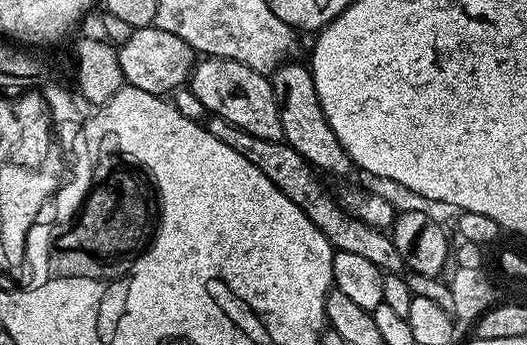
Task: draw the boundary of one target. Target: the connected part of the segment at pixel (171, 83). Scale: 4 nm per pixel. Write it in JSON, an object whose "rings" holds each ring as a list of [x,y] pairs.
{"rings":[[[167,26],[137,27],[125,43],[119,44],[124,82],[133,91],[145,91],[164,97],[189,82],[192,69],[198,62],[198,55],[192,52],[193,44],[183,34],[175,30],[167,31],[164,27]]]}

